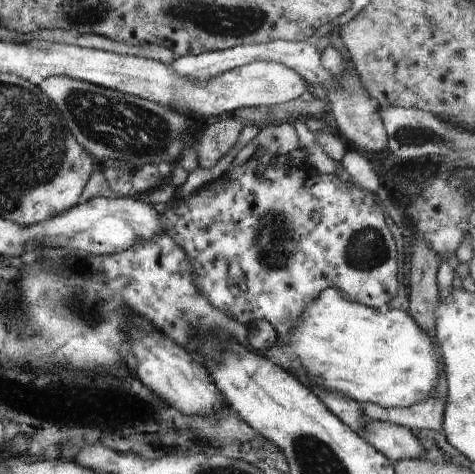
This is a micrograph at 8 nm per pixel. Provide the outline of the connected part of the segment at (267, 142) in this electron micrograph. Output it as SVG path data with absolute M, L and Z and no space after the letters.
M287 121L262 127L255 140L258 149L266 149L275 155L288 155L301 148L294 127Z

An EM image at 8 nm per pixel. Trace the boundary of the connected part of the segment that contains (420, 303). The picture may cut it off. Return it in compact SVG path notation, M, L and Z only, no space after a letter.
M416 239L413 250L407 312L435 338L435 310L441 300L436 280L440 259L424 241Z

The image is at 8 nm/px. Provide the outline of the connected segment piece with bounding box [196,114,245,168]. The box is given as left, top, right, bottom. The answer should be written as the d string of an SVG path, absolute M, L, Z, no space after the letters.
M232 114L206 126L200 133L196 150L199 166L213 167L236 144L244 126L243 121Z

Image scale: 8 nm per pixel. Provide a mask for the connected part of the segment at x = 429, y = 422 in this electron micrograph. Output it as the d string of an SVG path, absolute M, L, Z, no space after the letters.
M438 396L407 407L382 408L370 402L360 404L368 420L406 427L411 431L416 428L440 430L445 411L445 402Z

